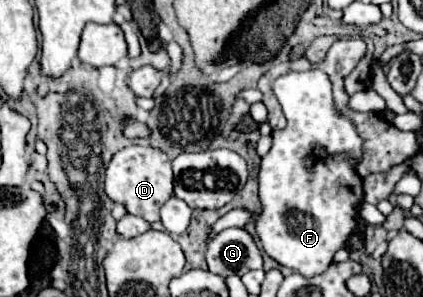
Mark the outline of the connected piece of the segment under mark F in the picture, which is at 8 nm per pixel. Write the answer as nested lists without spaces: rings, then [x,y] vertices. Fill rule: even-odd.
[[[281,76],[273,82],[273,92],[283,108],[287,118],[287,126],[283,130],[273,130],[273,146],[263,156],[259,168],[259,200],[261,200],[261,214],[255,222],[257,238],[261,240],[263,250],[277,260],[279,264],[299,272],[301,276],[317,276],[325,272],[331,264],[333,254],[345,246],[349,236],[357,228],[359,206],[363,202],[363,180],[357,174],[357,164],[363,156],[363,138],[359,136],[355,124],[343,116],[331,104],[331,112],[325,112],[325,106],[311,106],[307,98],[295,98],[295,94],[287,92],[287,82],[281,86]],[[321,146],[327,156],[317,158],[313,148]],[[305,156],[313,156],[313,164],[305,164]]]

